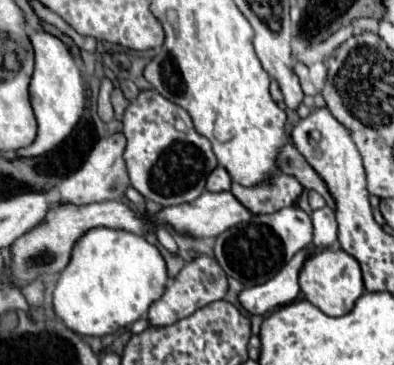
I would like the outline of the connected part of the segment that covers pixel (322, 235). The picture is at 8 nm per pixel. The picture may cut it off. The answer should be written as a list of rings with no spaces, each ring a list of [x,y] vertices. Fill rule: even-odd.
[[[328,206],[312,212],[314,220],[314,246],[332,248],[338,242],[338,234],[332,232],[332,210]],[[318,218],[318,222],[316,222]]]

